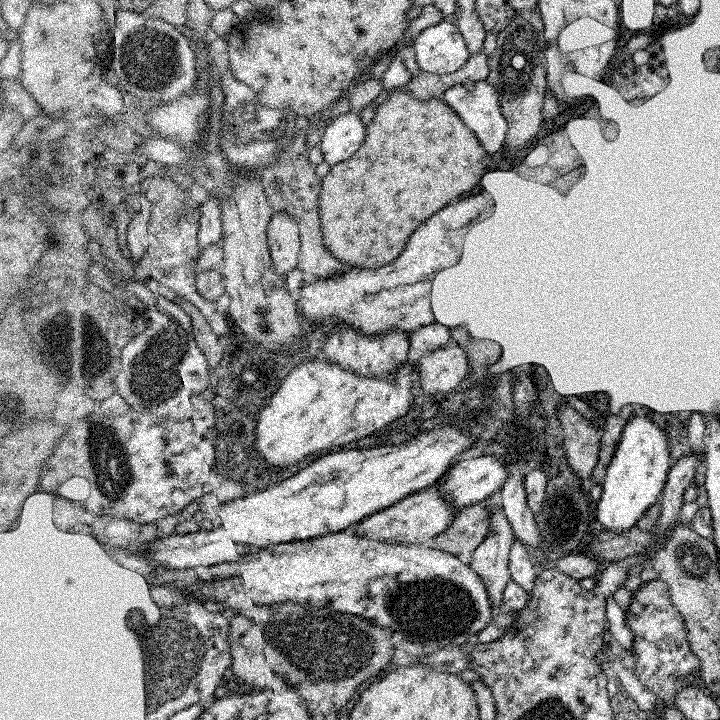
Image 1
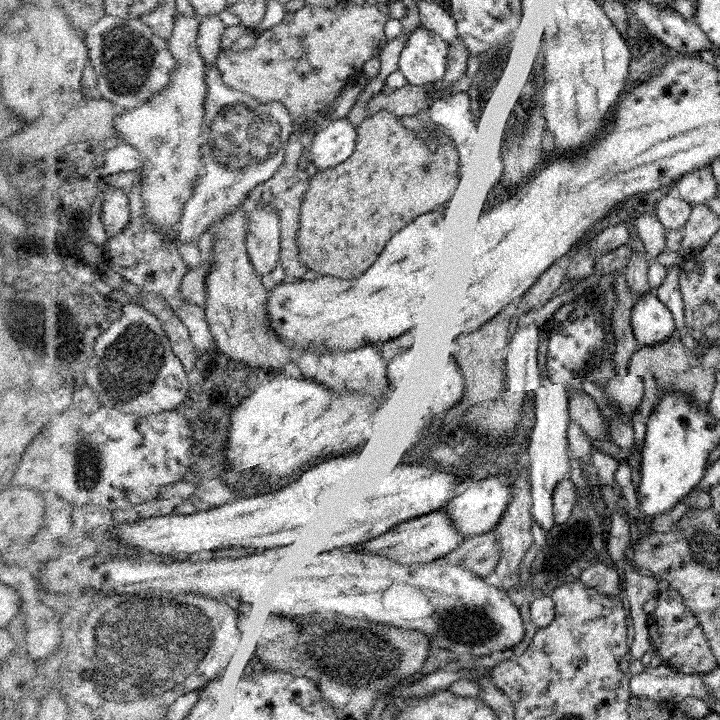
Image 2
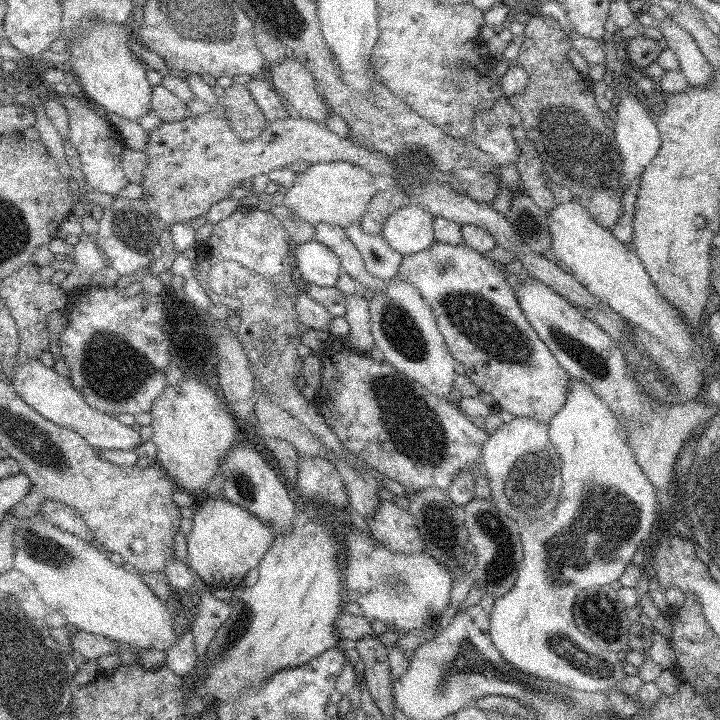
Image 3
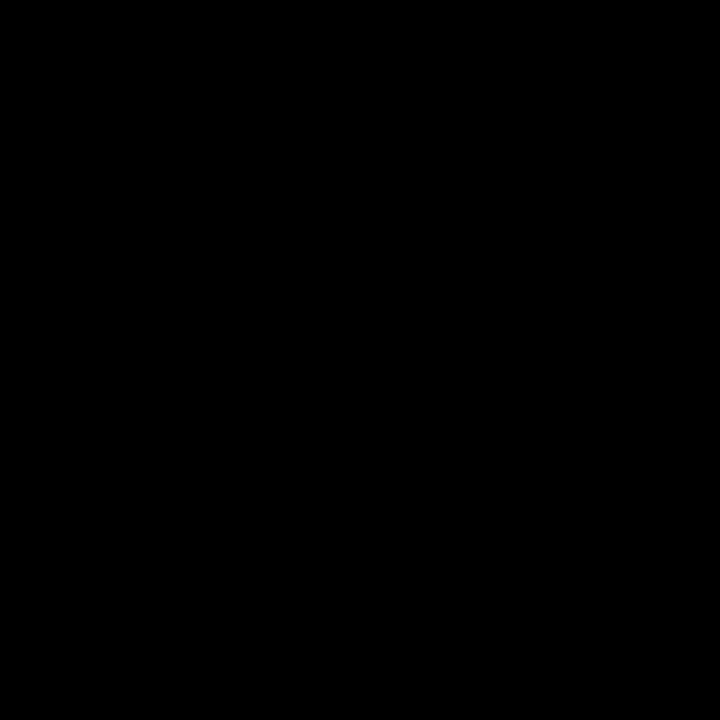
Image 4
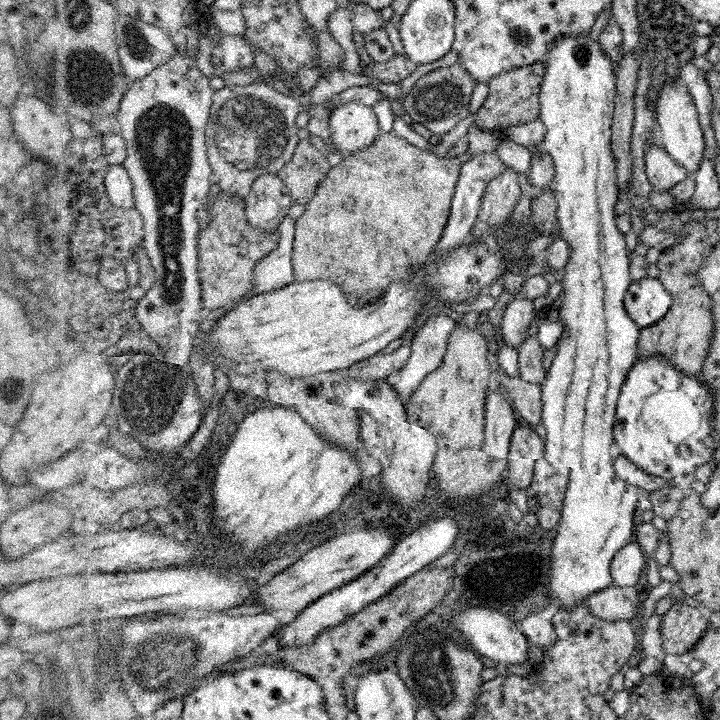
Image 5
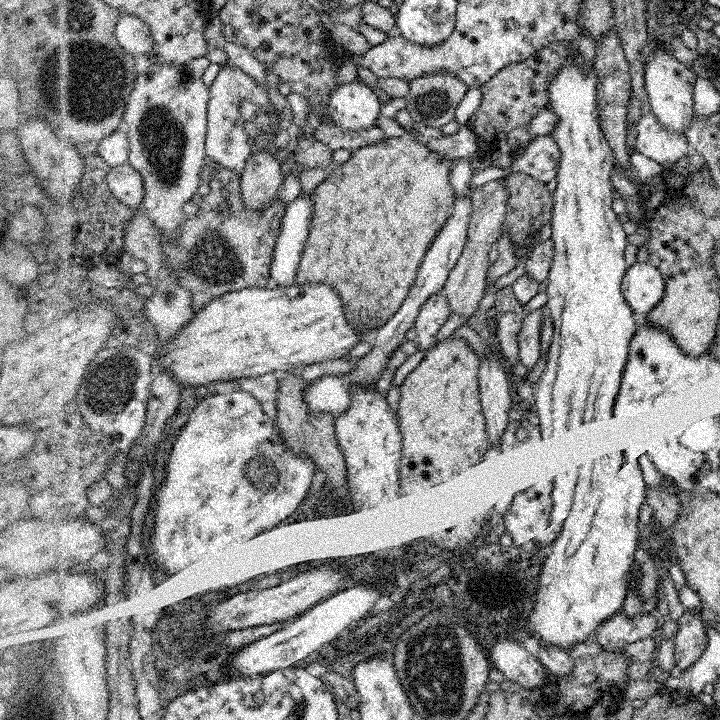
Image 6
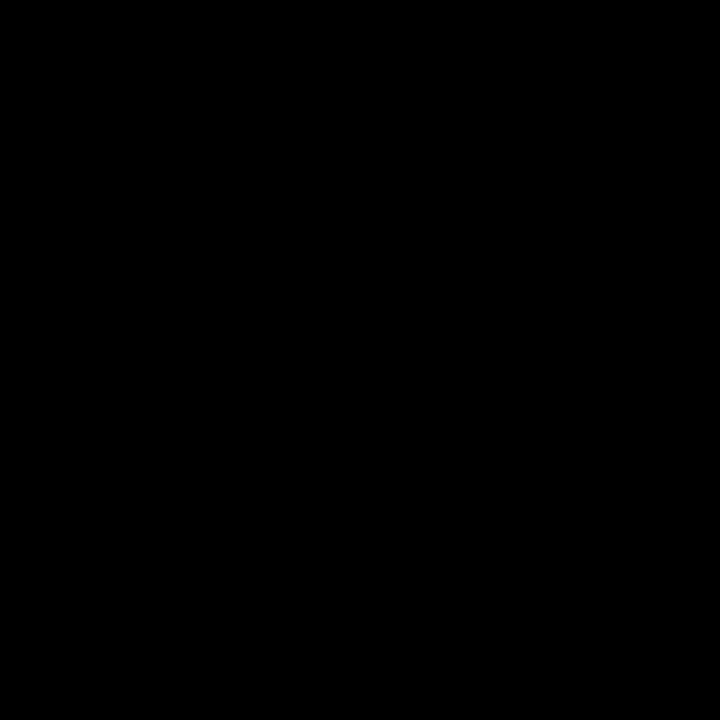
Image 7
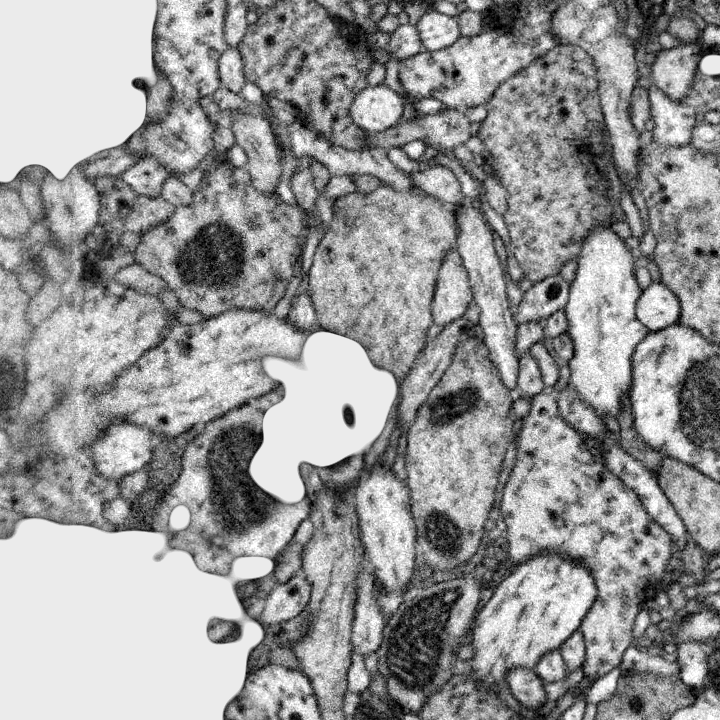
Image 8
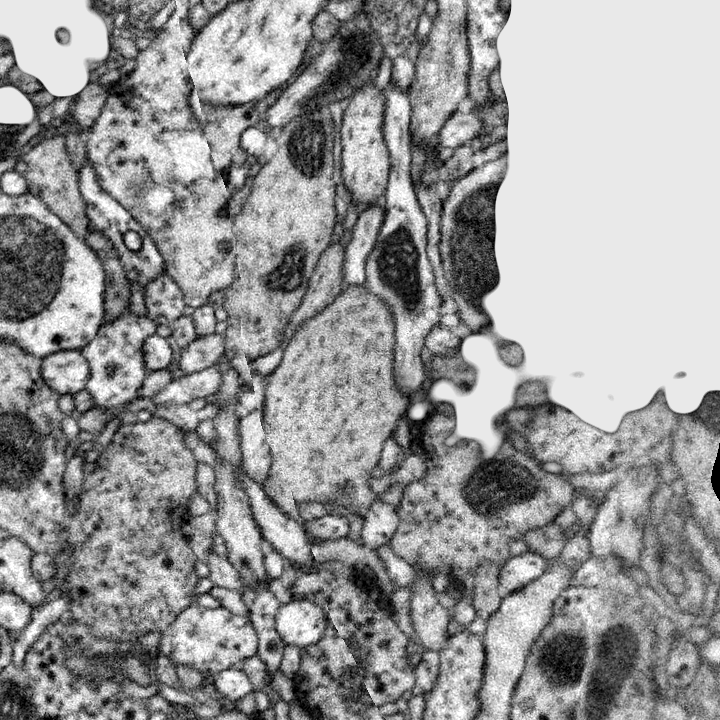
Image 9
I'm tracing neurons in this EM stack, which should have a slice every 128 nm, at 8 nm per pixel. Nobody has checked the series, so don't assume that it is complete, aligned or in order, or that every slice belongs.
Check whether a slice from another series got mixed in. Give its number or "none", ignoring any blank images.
3

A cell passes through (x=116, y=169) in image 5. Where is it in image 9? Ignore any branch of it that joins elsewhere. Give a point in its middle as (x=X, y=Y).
(x=516, y=570)

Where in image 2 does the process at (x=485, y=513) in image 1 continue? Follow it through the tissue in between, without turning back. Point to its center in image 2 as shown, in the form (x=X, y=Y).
(x=482, y=554)

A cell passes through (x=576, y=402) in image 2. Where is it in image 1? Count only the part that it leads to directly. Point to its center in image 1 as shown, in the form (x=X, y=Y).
(x=582, y=440)

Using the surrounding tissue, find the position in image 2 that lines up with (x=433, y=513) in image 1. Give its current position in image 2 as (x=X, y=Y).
(x=462, y=526)

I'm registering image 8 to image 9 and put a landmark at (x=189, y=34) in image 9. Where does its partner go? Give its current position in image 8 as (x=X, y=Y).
(x=580, y=638)

